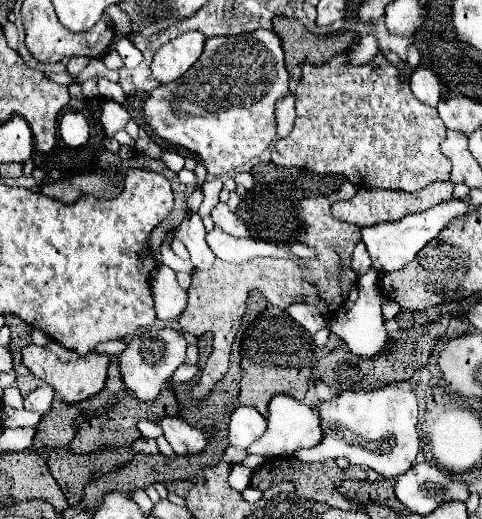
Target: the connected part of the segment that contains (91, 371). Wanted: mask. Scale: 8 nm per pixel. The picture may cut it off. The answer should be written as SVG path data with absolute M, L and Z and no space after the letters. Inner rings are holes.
M50 343L48 347L38 347L38 345L24 347L22 363L34 373L36 379L54 387L58 399L62 399L64 403L78 403L78 401L84 401L84 399L100 393L100 389L104 387L104 381L106 381L106 369L108 369L110 357L98 355L98 353L82 357L76 351L70 351L60 343Z

